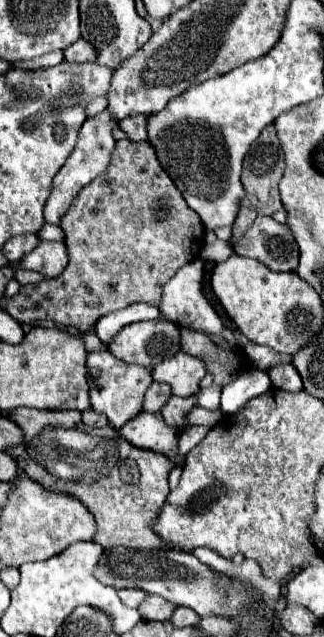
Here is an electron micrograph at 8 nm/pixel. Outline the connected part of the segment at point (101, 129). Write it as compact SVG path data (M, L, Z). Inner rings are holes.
M104 110L102 114L96 114L94 118L86 118L86 122L80 128L78 142L76 142L72 154L68 156L68 160L64 162L64 166L60 168L60 172L54 176L52 194L50 194L50 198L48 198L46 206L44 206L44 220L48 224L58 226L60 220L62 220L62 216L68 212L68 208L74 202L74 198L78 196L78 192L84 186L88 186L94 178L98 178L102 174L102 170L108 168L112 150L116 146L116 140L112 136L112 130L114 128L118 128L118 120L110 114L110 110Z

